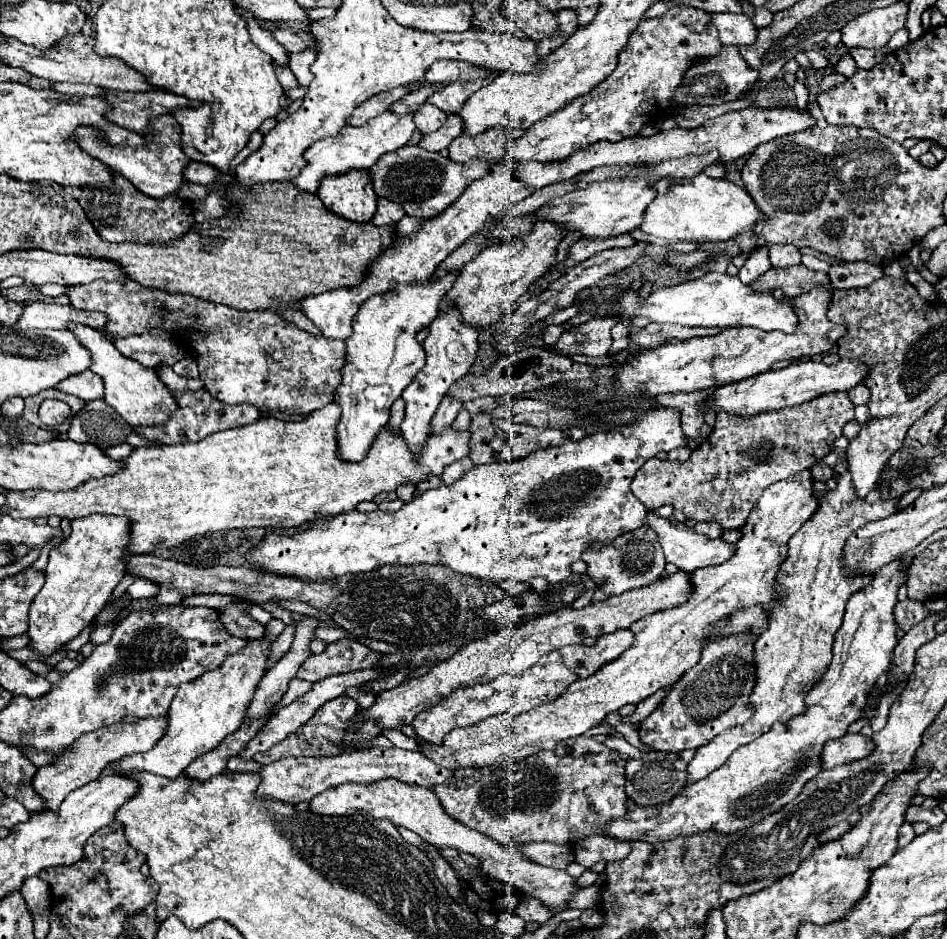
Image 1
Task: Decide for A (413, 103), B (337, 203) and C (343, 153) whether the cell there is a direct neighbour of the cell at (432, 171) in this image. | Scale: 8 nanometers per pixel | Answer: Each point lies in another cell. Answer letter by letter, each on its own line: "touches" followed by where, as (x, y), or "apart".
A: apart
B: touches (371, 184)
C: touches (386, 153)

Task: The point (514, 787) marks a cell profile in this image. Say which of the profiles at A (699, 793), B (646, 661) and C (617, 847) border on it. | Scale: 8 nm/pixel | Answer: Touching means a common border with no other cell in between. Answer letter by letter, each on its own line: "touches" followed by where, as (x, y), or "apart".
A: touches (612, 818)
B: touches (519, 760)
C: touches (584, 838)

